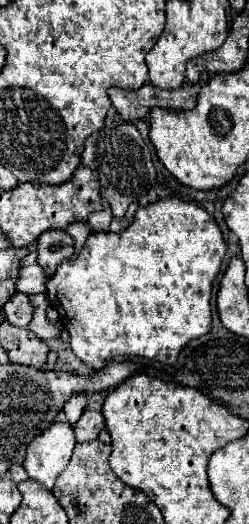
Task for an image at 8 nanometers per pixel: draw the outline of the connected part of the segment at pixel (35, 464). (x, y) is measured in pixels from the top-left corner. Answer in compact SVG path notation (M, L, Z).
M52 423L26 449L24 469L30 479L40 481L46 489L52 489L56 477L64 471L72 457L74 443L74 431L68 423Z

